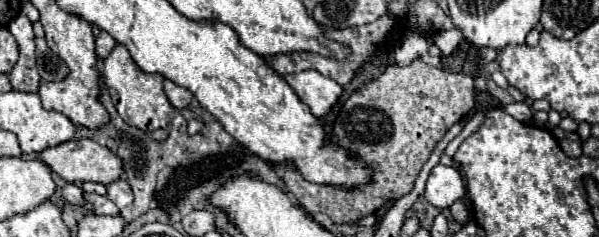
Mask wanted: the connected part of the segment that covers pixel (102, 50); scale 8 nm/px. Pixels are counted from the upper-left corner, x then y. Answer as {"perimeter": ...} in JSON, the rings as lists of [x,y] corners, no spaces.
{"perimeter":[[[100,31],[100,35],[96,37],[96,55],[98,55],[100,59],[104,59],[104,57],[112,51],[114,45],[116,45],[116,41],[114,41],[106,31]]]}

